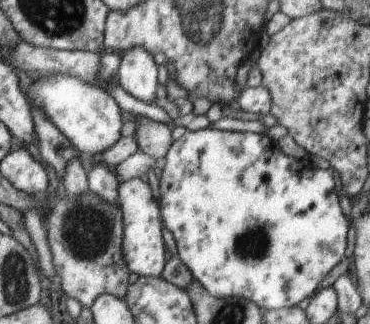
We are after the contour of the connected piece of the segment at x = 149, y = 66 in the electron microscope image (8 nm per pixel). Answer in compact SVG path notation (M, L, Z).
M132 47L118 54L118 84L129 97L150 104L156 91L156 65L152 57L142 47Z

